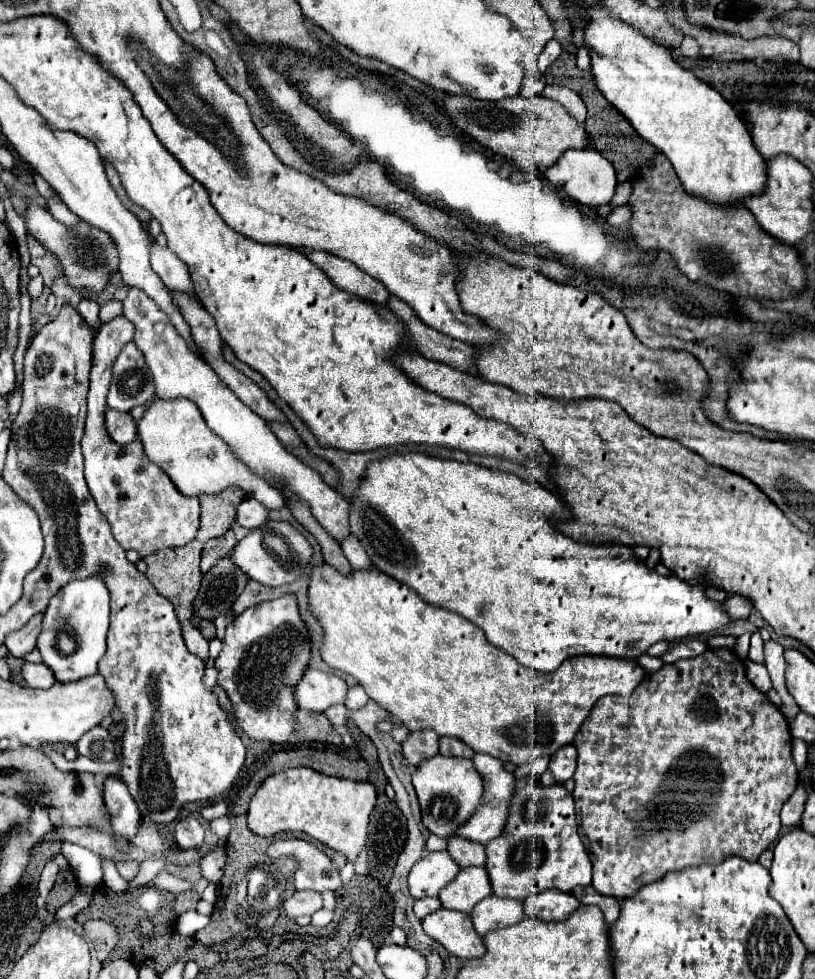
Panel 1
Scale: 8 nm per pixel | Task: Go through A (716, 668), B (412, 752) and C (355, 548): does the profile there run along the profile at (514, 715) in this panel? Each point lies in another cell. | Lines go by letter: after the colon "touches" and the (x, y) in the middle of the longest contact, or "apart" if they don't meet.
A: touches (599, 699)
B: touches (426, 728)
C: touches (363, 569)

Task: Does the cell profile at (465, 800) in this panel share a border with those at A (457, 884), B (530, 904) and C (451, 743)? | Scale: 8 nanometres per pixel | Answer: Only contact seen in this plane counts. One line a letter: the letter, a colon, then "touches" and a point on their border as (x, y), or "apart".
A: apart
B: apart
C: touches (455, 756)

